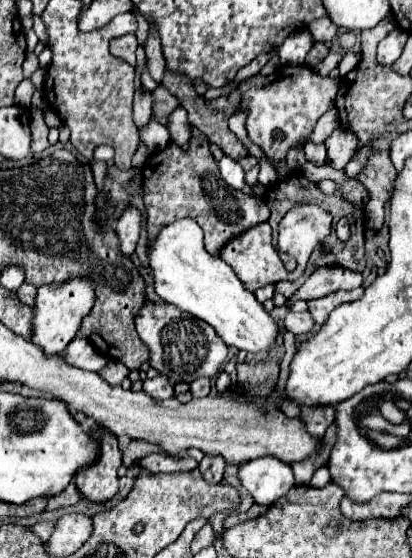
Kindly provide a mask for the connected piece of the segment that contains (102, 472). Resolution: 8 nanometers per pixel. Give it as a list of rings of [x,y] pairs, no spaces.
[[[99,432],[101,438],[101,458],[89,470],[81,470],[75,478],[75,486],[83,498],[89,502],[109,502],[119,490],[117,470],[121,466],[121,450],[117,446],[117,438]]]

